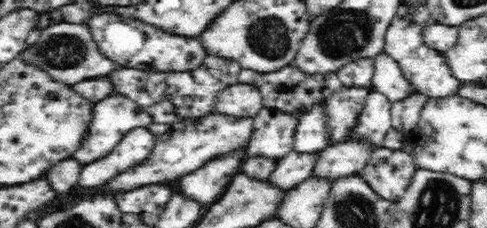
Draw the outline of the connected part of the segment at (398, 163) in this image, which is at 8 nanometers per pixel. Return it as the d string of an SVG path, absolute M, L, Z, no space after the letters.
M380 147L373 152L359 176L376 194L394 203L404 196L415 170L408 153Z

